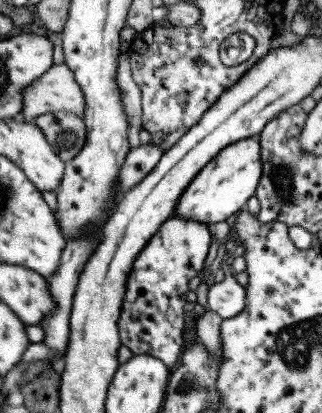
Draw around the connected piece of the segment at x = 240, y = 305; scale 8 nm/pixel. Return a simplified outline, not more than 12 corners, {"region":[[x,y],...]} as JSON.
{"region":[[229,258],[224,279],[208,289],[208,307],[222,317],[242,313],[246,288]]}

